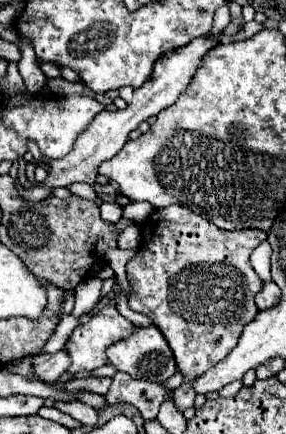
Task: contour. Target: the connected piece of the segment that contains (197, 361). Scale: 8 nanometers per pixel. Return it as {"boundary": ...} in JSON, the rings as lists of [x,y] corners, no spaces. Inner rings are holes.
{"boundary":[[[182,206],[152,212],[142,224],[140,250],[126,264],[132,288],[128,304],[154,320],[174,352],[176,366],[184,374],[182,386],[172,394],[180,412],[192,408],[196,398],[188,382],[220,362],[236,346],[240,330],[258,314],[254,296],[262,280],[250,266],[250,254],[264,240],[262,230],[220,230]]]}

